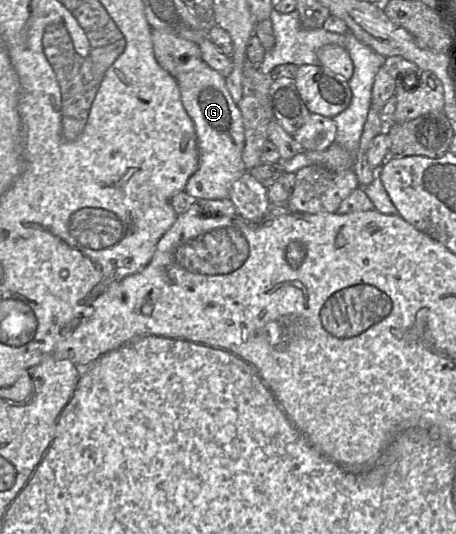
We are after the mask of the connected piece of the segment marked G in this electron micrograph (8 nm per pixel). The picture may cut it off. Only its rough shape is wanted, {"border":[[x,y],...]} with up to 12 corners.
{"border":[[191,60],[175,79],[199,167],[184,191],[228,199],[247,173],[225,77]]}

